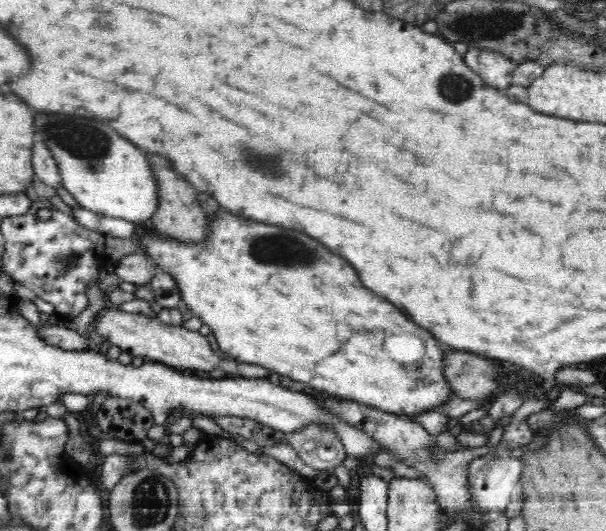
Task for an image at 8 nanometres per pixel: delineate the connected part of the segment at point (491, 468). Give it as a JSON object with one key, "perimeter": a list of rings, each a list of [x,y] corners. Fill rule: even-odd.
{"perimeter":[[[482,456],[469,461],[467,482],[473,504],[485,512],[503,512],[519,491],[515,485],[519,481],[521,467],[519,459],[509,456]]]}

